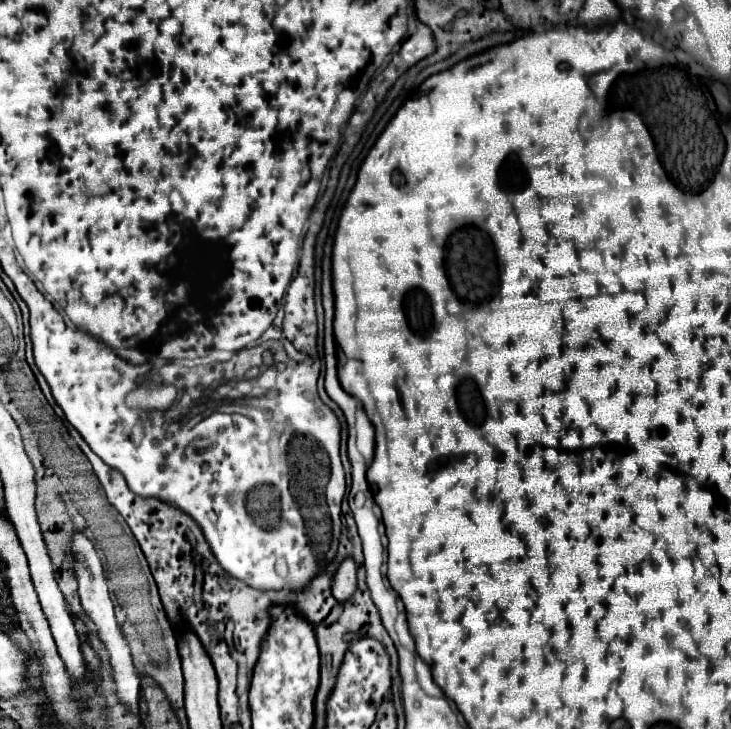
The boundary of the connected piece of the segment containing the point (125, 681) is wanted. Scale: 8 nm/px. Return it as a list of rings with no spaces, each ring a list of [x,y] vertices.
[[[75,533],[75,539],[73,539],[73,553],[77,557],[77,563],[75,563],[75,575],[77,575],[77,581],[79,581],[79,599],[81,599],[81,607],[83,611],[87,613],[87,617],[93,621],[93,625],[97,627],[97,635],[101,639],[101,643],[105,645],[107,653],[109,653],[109,663],[111,663],[111,669],[113,669],[113,681],[117,685],[117,697],[119,697],[119,703],[123,707],[127,707],[127,711],[135,713],[135,709],[139,711],[139,693],[141,693],[141,677],[133,665],[133,657],[131,657],[131,651],[129,651],[129,645],[121,633],[121,627],[115,619],[115,607],[113,607],[113,601],[109,597],[109,591],[107,591],[107,579],[105,579],[105,573],[103,573],[103,567],[101,567],[101,561],[91,545],[91,541],[87,537],[83,537],[83,533]]]

